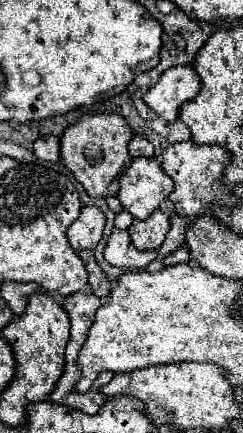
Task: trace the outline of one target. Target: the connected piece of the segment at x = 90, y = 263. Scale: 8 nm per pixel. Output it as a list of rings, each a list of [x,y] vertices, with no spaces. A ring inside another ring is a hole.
[[[82,250],[80,258],[86,262],[86,272],[88,272],[88,284],[92,286],[92,292],[98,298],[106,298],[110,294],[110,280],[108,276],[102,272],[102,268],[96,264],[94,256],[90,250]]]

